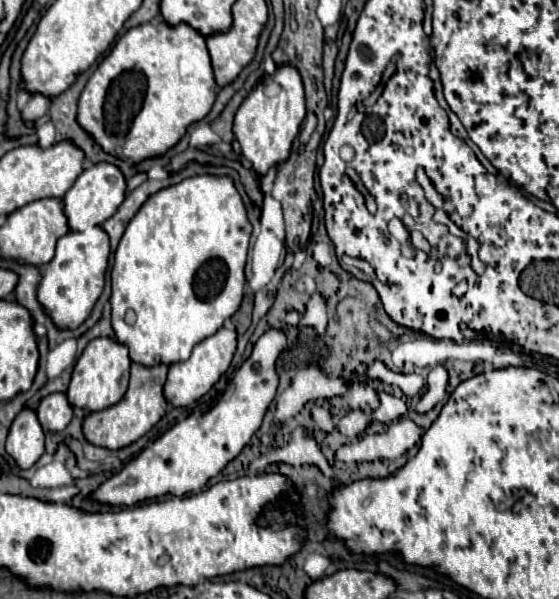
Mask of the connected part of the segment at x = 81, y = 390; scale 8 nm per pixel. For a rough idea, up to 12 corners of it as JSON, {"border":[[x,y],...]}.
{"border":[[89,341],[67,389],[69,403],[101,411],[127,391],[127,345]]}

